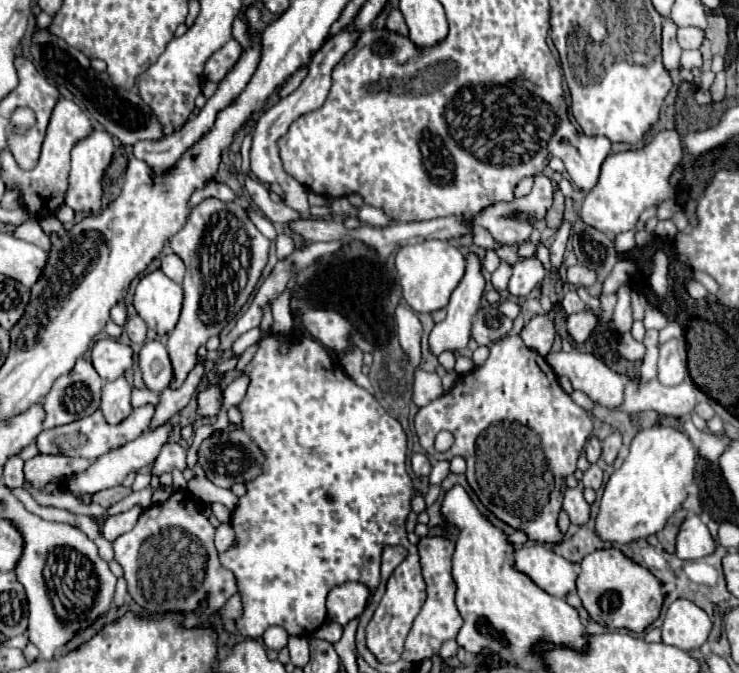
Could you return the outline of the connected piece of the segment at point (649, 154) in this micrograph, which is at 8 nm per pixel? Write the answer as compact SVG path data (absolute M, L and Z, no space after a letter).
M675 130L657 132L655 138L643 148L611 152L601 166L597 186L591 192L587 192L581 204L581 220L611 236L633 230L645 208L663 202L667 198L673 198L669 176L679 166L681 158L683 158L681 138Z

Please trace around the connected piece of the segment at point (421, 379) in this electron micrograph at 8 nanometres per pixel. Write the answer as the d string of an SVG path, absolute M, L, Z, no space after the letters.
M417 370L415 384L413 384L413 402L417 406L425 406L427 402L439 398L439 394L443 394L441 378L435 372Z

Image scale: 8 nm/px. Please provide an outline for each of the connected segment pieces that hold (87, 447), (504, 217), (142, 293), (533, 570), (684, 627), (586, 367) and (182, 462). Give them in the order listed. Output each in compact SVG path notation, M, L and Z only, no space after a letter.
M145 404L139 408L133 408L133 412L119 424L105 422L103 414L97 410L95 414L81 418L77 422L71 422L67 426L57 426L55 430L43 430L37 438L39 452L43 454L67 454L67 456L81 456L87 460L95 460L103 456L107 450L113 450L119 446L119 442L127 442L127 438L137 438L141 434L141 428L147 428L151 424L151 418L155 414L153 404Z
M537 174L535 186L527 198L515 198L515 202L499 202L499 204L475 214L475 218L479 218L479 224L483 228L487 228L495 240L499 240L507 246L509 244L521 244L521 242L529 240L533 226L545 218L545 212L549 210L551 202L553 202L553 184L545 174Z
M161 270L143 276L135 288L133 306L157 336L169 334L181 312L183 290L179 284L169 280Z
M525 544L521 550L515 550L515 566L517 570L525 572L537 586L541 586L545 592L549 592L551 596L559 596L565 598L569 592L575 590L575 566L565 560L563 556L555 554L553 550L547 550L539 544Z
M679 598L669 606L661 630L665 644L677 646L681 650L693 650L707 640L711 632L711 620L697 604Z
M573 348L569 352L549 352L545 360L557 376L569 378L571 386L585 392L593 402L599 402L607 408L619 408L619 402L623 402L623 376L609 370L593 354Z
M167 443L155 460L152 474L161 476L173 470L183 471L187 468L187 450L177 443Z

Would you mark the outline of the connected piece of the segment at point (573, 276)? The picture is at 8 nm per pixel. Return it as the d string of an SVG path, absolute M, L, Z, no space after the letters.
M575 264L567 268L567 282L571 282L573 286L593 286L597 282L597 272L587 266Z

